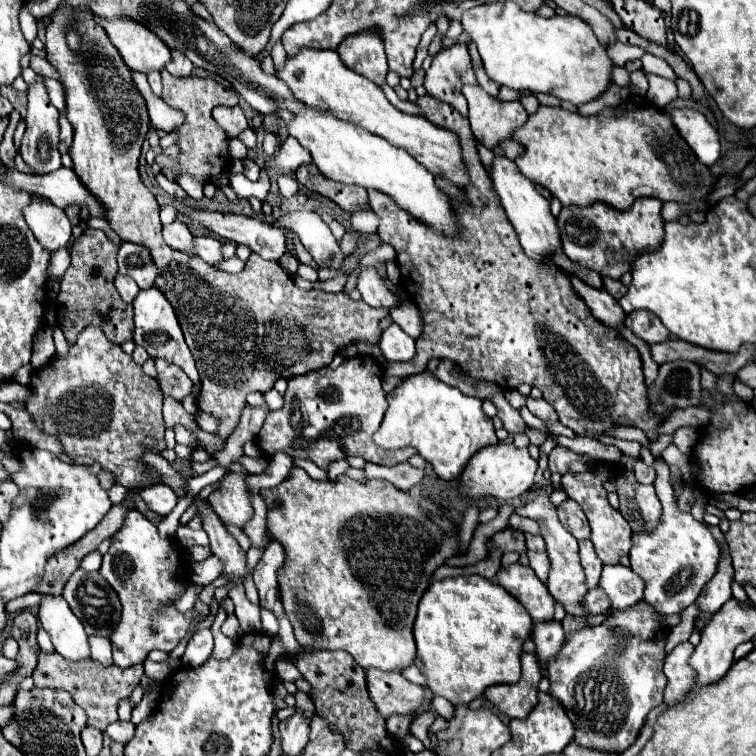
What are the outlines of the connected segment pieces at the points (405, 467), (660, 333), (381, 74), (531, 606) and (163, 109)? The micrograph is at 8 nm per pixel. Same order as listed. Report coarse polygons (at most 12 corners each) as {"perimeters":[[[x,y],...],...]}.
{"perimeters":[[[367,462],[365,478],[385,480],[403,492],[423,478],[409,462],[379,466]],[[647,310],[625,316],[625,326],[657,344],[669,338],[663,322]],[[375,32],[347,36],[347,68],[385,84],[387,58]],[[529,566],[497,570],[497,582],[533,622],[553,620],[555,600]],[[131,72],[155,128],[173,132],[185,124],[181,110],[153,96],[145,74]]]}

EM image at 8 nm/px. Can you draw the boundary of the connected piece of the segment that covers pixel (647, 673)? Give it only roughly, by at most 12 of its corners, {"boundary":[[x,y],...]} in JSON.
{"boundary":[[641,600],[547,664],[581,746],[623,752],[663,704],[669,628]]}

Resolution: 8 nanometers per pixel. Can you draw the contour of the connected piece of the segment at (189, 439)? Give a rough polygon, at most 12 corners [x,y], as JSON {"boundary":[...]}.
{"boundary":[[175,426],[177,442],[195,448],[197,438],[193,432],[183,428]]}

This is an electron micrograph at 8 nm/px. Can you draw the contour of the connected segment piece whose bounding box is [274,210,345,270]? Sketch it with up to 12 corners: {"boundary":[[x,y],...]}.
{"boundary":[[291,212],[287,224],[319,268],[343,268],[343,250],[319,214]]}

